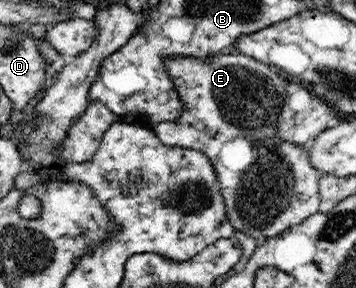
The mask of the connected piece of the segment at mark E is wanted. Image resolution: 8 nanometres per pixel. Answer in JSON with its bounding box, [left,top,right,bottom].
[152,52,321,242]

